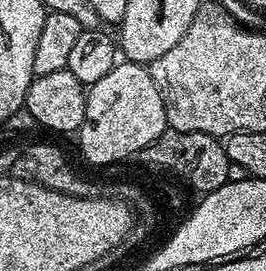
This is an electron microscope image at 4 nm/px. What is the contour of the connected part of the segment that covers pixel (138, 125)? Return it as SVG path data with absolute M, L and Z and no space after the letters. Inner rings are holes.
M128 61L116 62L112 71L105 73L101 81L90 84L86 88L87 104L85 105L85 117L77 132L79 147L83 155L91 163L103 167L106 163L119 163L122 159L138 156L162 133L168 130L165 117L165 105L161 101L161 93L153 81L150 70L142 63Z

